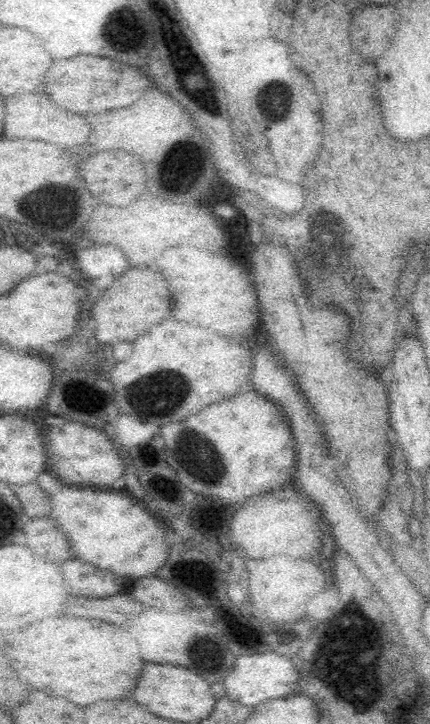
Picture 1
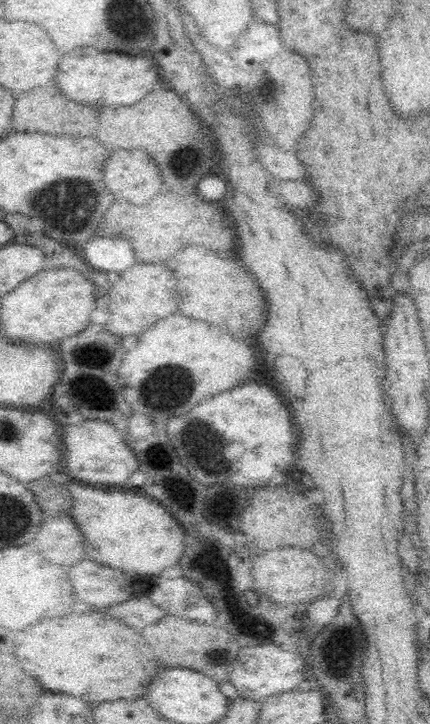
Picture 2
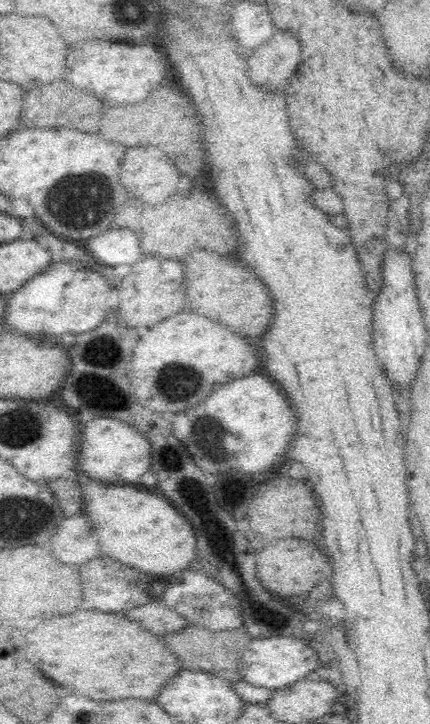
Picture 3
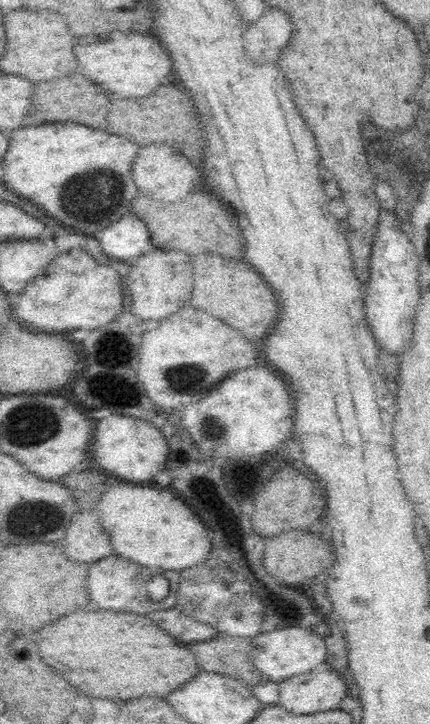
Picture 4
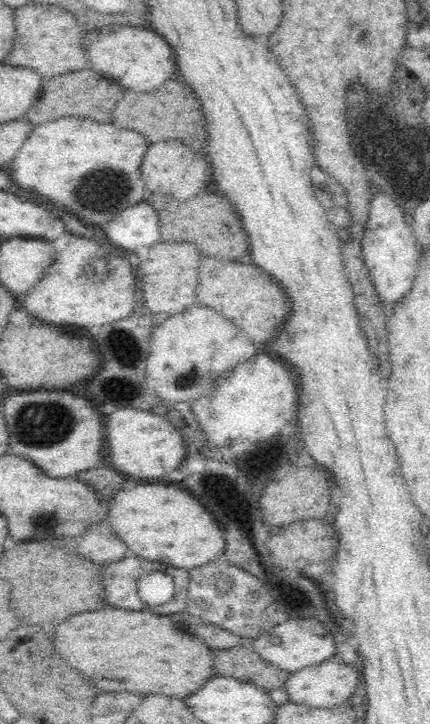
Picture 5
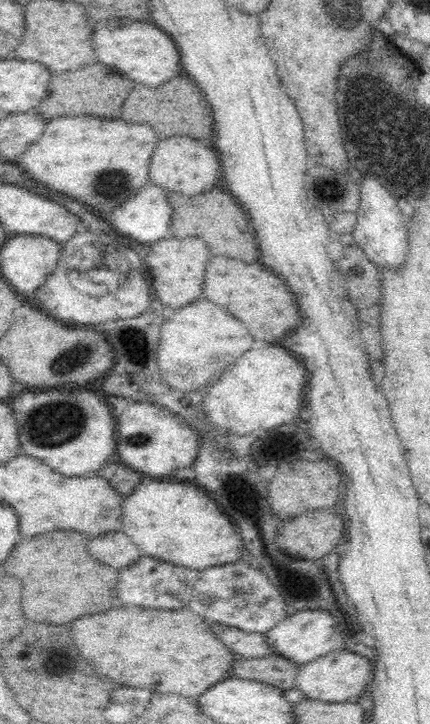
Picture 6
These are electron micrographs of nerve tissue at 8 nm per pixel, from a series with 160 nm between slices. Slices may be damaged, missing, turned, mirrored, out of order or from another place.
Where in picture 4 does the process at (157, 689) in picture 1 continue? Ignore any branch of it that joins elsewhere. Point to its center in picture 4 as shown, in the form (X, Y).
(216, 702)

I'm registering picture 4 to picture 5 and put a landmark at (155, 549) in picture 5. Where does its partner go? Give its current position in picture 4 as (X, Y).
(155, 549)

